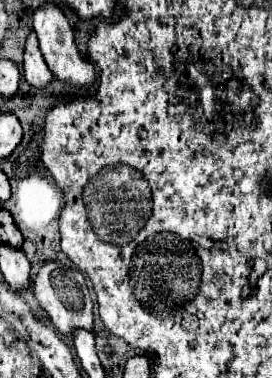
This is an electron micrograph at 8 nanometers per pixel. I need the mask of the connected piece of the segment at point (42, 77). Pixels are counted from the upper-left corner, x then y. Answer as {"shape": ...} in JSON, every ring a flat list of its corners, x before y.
{"shape":[[30,32,26,46,24,46,24,76,36,88,46,86,52,78,52,72,48,70,44,58,42,58,42,52,38,48,36,32]]}

